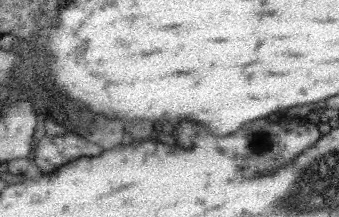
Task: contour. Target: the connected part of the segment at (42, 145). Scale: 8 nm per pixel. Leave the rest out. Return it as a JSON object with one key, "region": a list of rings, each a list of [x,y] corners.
{"region":[[[46,114],[45,133],[39,140],[36,155],[33,158],[43,174],[53,173],[64,164],[84,156],[100,156],[102,146],[92,144],[72,132],[68,132],[54,118]]]}

